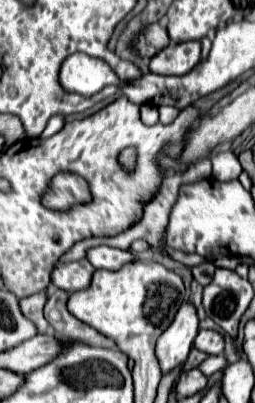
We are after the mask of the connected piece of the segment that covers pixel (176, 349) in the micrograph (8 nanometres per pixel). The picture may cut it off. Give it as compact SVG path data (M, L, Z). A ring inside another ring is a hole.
M184 302L176 312L174 322L168 326L168 330L162 332L156 344L156 354L162 372L176 368L188 358L192 342L198 334L198 324L200 320L196 314L196 306L192 302Z

